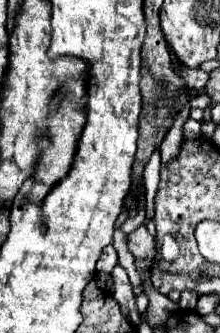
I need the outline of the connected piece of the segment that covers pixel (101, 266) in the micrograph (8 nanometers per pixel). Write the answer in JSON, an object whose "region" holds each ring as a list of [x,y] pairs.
{"region":[[[108,245],[108,247],[102,251],[102,255],[100,255],[98,263],[96,263],[96,269],[102,271],[102,273],[112,273],[112,269],[114,269],[116,265],[118,265],[118,253],[116,253],[114,245]]]}

